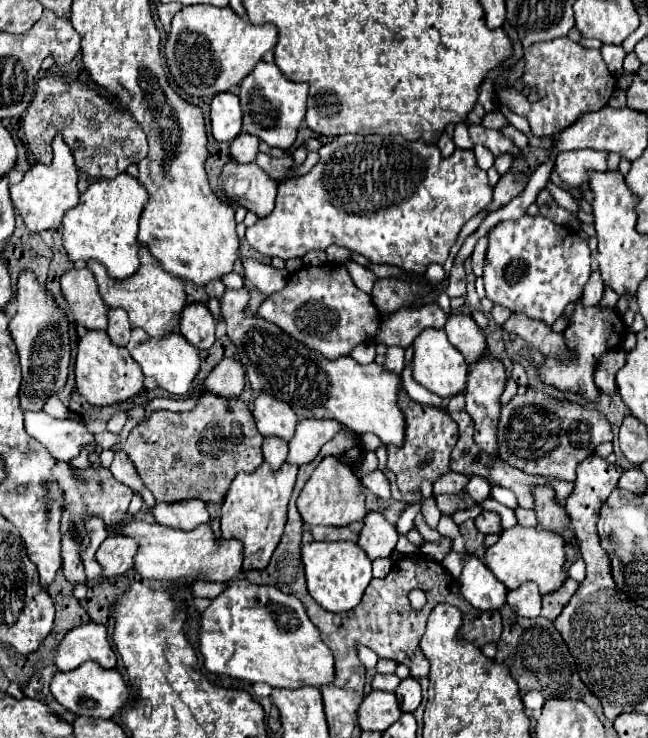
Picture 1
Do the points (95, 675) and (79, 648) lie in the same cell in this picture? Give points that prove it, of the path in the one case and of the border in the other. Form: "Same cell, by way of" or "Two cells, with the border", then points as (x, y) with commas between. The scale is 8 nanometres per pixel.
Two cells, with the border (55, 671), (72, 671), (72, 669), (76, 669), (76, 667), (89, 660), (95, 661), (104, 669), (115, 668)

